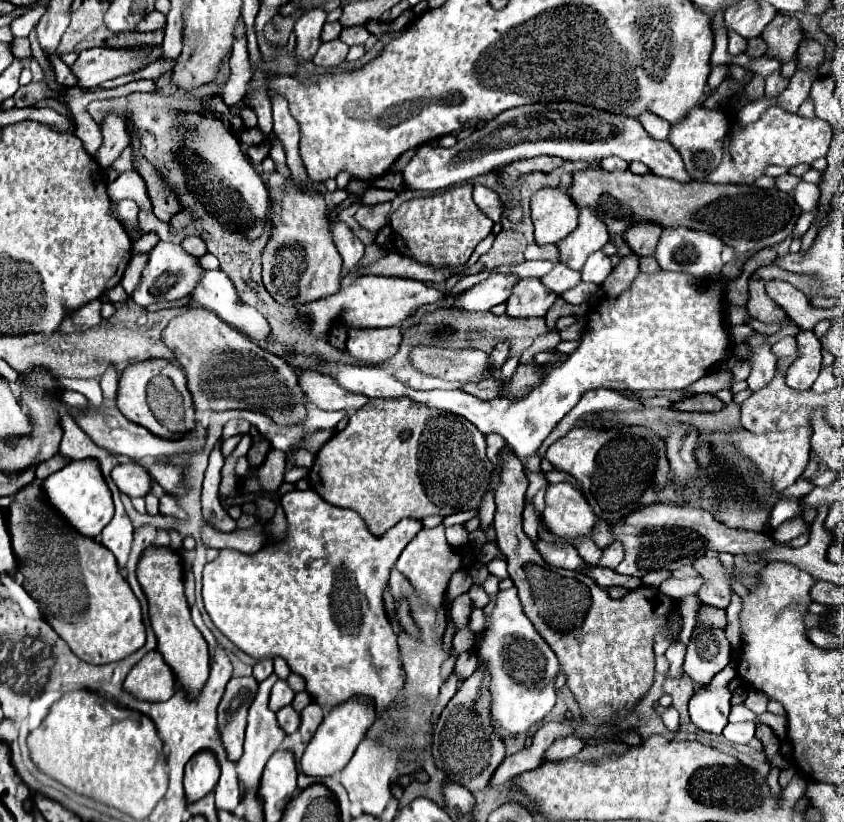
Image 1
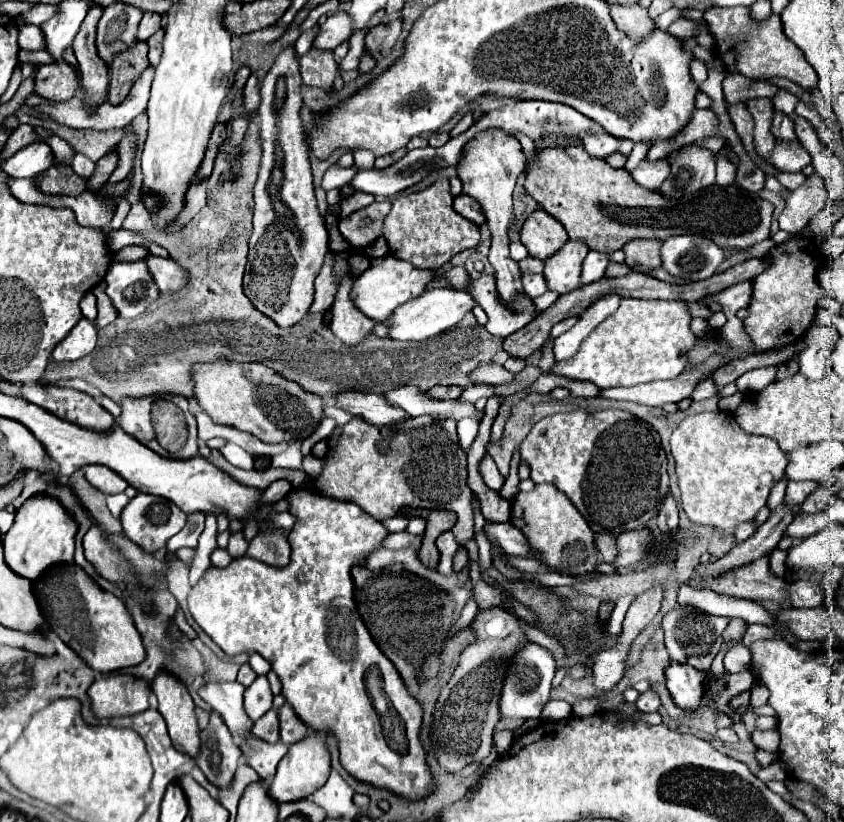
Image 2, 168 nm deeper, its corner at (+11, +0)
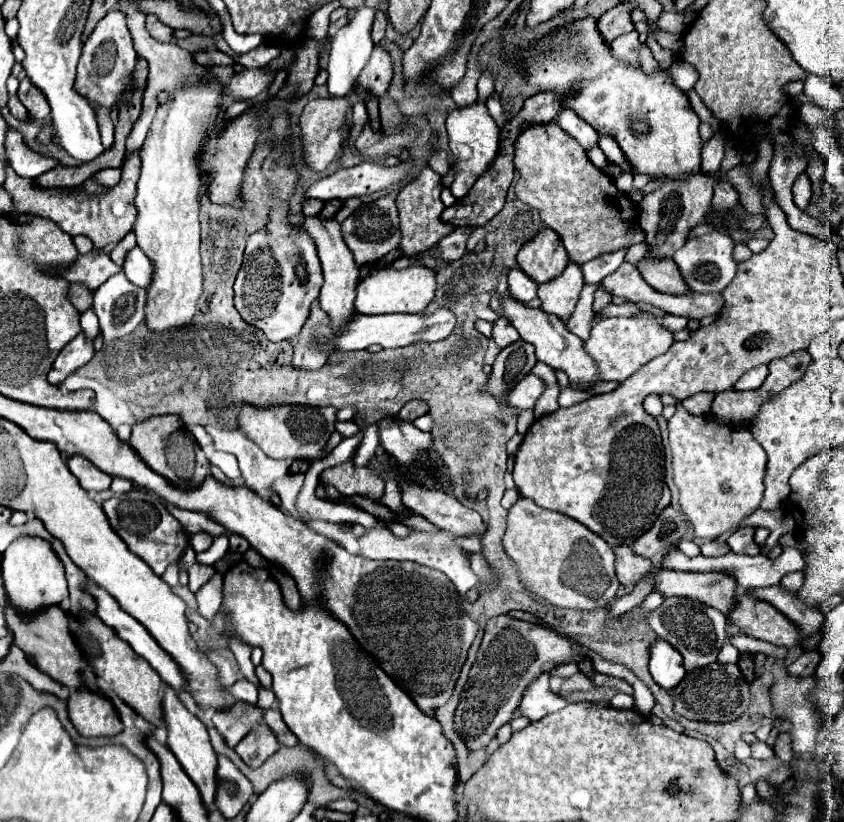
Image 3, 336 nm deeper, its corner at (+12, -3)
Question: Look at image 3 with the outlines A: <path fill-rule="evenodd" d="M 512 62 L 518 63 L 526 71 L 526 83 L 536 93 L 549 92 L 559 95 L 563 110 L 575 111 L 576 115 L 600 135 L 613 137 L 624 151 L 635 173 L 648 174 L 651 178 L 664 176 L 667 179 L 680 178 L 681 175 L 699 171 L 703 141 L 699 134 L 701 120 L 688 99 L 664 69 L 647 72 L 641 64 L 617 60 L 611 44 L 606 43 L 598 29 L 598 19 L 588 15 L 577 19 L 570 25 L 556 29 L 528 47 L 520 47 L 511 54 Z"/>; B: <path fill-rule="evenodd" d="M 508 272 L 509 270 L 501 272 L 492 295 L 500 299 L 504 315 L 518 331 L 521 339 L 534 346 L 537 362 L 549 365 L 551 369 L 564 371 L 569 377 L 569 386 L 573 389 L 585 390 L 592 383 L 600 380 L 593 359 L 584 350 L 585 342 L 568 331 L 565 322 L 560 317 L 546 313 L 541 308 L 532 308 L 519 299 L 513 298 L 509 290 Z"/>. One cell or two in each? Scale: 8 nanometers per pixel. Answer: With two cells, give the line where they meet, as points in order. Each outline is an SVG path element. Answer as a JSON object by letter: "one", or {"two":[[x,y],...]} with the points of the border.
{"A":"one","B":"one"}

